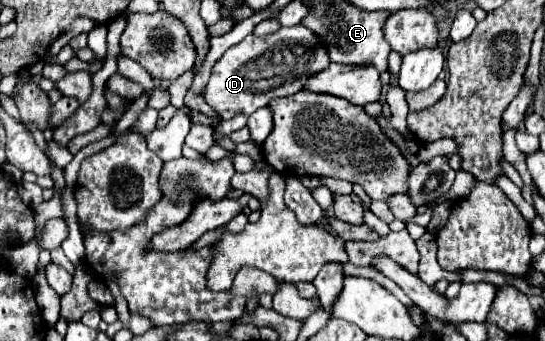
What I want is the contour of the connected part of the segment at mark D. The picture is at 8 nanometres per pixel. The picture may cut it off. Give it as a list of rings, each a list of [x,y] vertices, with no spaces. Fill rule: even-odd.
[[[301,23],[295,27],[281,27],[277,33],[265,37],[251,33],[241,43],[227,49],[227,53],[215,63],[205,101],[221,115],[221,119],[231,119],[239,113],[251,115],[277,97],[295,95],[313,73],[319,73],[327,65],[329,55],[325,53],[325,47],[317,41],[317,35]]]

